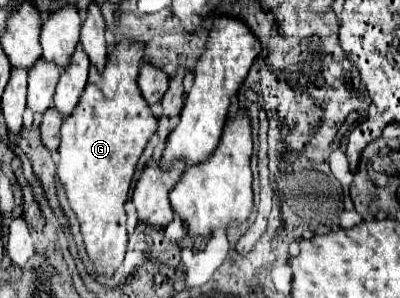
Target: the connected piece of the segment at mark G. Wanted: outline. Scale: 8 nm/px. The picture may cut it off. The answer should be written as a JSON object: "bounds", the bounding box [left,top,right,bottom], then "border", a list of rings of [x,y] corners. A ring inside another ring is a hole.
{"bounds":[57,41,157,277],"border":[[[121,41],[109,55],[103,73],[91,67],[79,107],[61,127],[57,181],[67,195],[69,207],[77,215],[85,251],[101,277],[113,277],[125,259],[127,215],[123,205],[135,165],[147,141],[157,131],[157,117],[137,87],[141,59],[143,45]]]}

